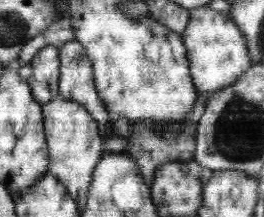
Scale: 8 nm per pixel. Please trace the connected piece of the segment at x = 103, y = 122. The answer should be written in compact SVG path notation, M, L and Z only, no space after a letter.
M76 40L59 48L60 76L59 91L61 96L81 104L98 122L97 127L103 139L113 136L109 110L99 97L94 82L91 60L83 45Z

